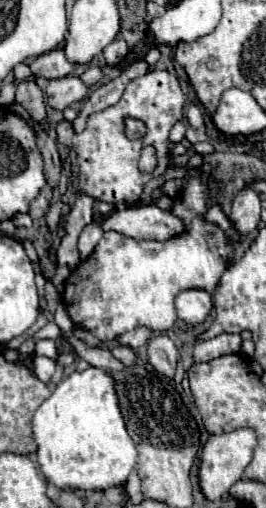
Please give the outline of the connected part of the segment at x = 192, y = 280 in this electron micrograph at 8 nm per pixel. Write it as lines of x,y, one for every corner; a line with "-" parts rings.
200,177
188,179
172,209
174,215
186,219
186,231
178,239
158,243
124,239
124,235
104,235
94,253
66,279
64,305
74,325
106,343
136,327
148,327
154,333
168,331
176,321
174,295
178,295
178,291
186,287
202,287
208,293
214,291
222,271
226,271
222,255
230,257
232,251
226,245
224,231
200,217
208,207
206,203
206,183

